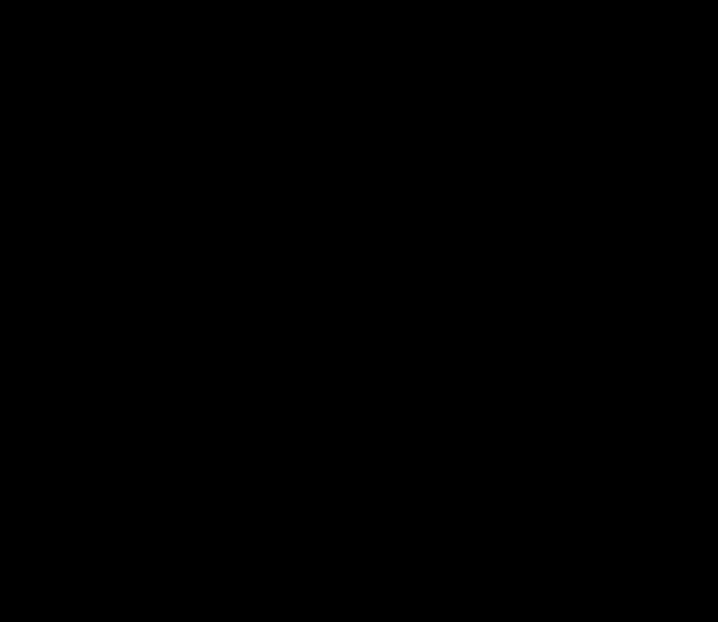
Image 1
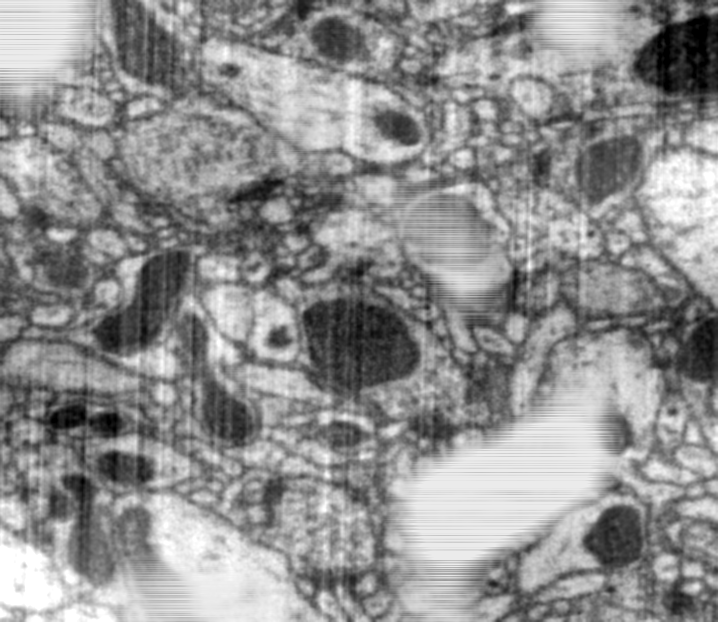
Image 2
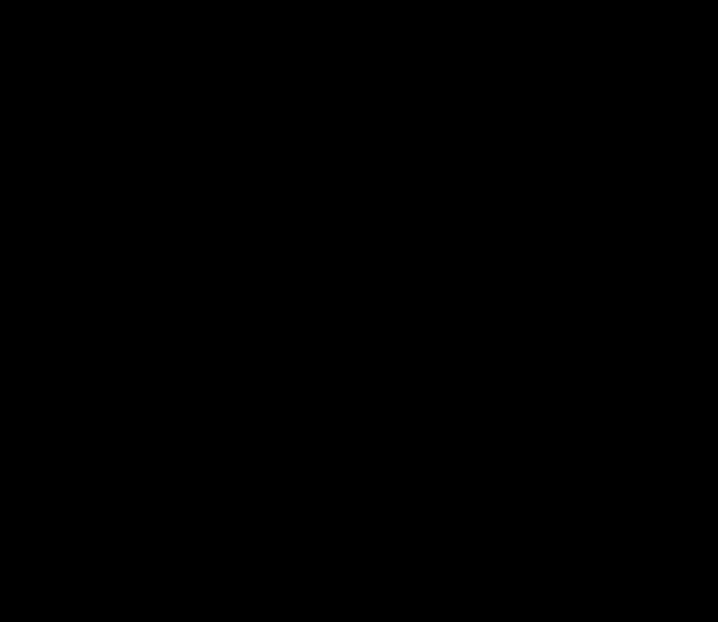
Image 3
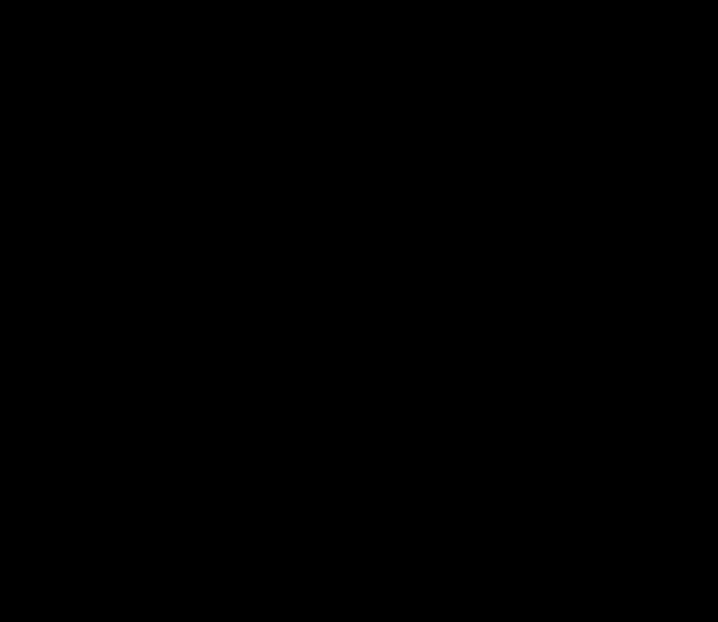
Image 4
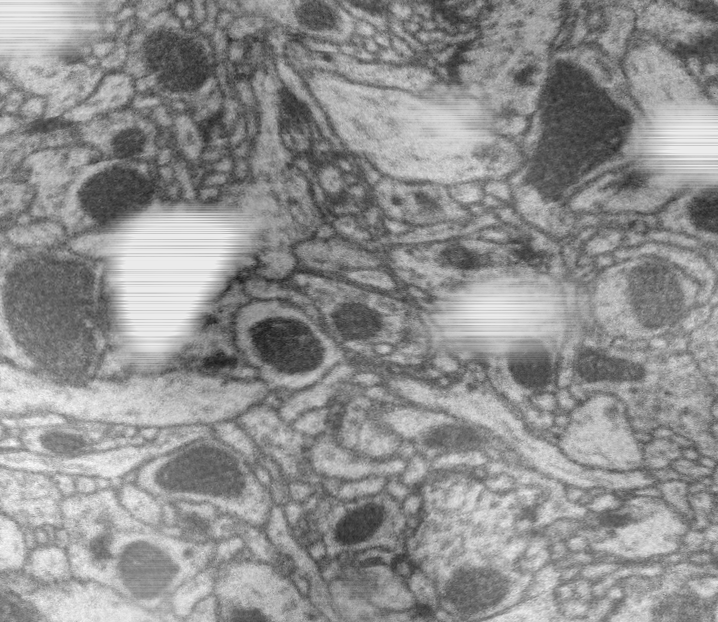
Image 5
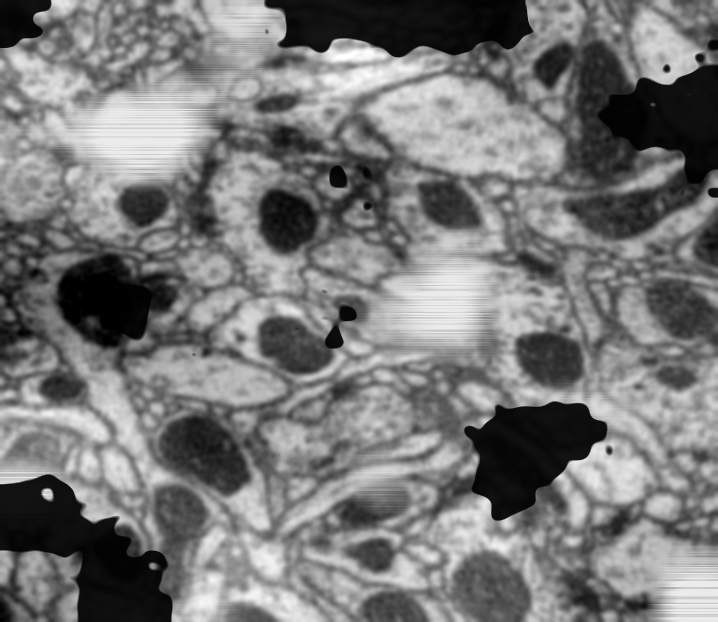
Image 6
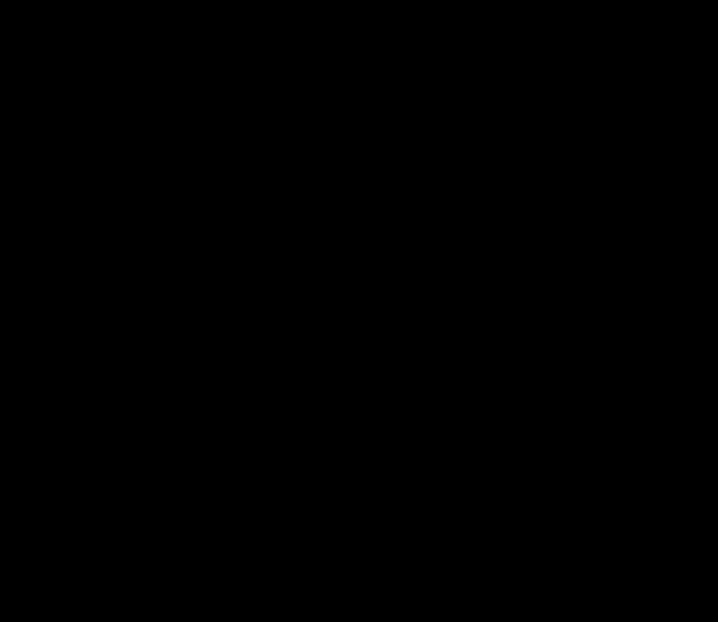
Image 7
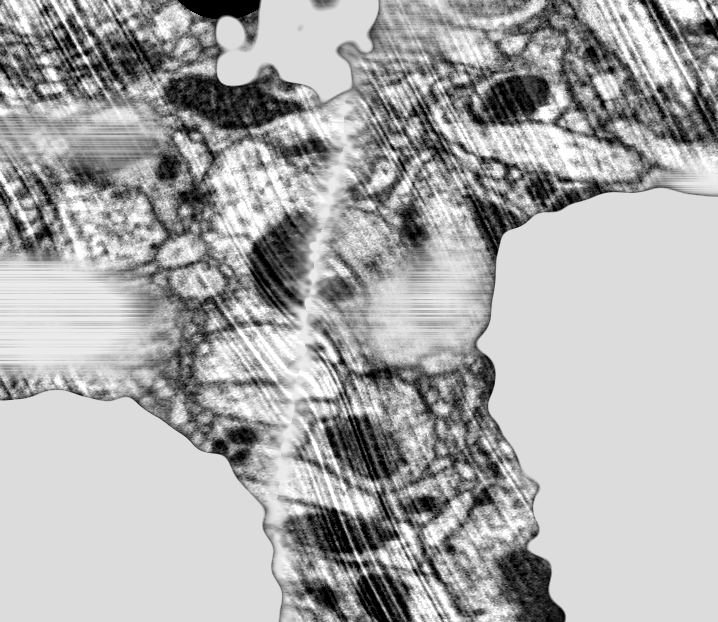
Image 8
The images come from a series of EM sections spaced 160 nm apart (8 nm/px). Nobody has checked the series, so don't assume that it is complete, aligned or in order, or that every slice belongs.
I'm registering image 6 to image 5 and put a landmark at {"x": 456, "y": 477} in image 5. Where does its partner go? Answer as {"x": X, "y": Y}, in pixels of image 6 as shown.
{"x": 467, "y": 470}

